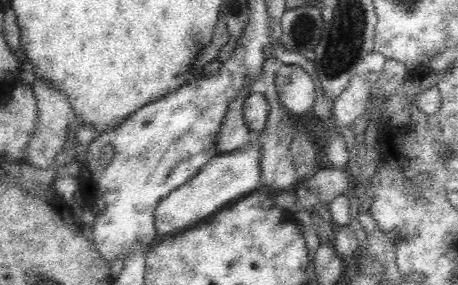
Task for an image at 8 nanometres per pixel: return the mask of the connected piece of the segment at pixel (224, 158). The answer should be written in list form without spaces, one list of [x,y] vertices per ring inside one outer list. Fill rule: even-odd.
[[[260,134],[256,135],[259,140],[242,148],[242,151],[231,154],[218,154],[205,164],[194,178],[190,178],[185,184],[176,188],[169,196],[162,199],[154,212],[156,232],[160,236],[170,236],[186,230],[204,218],[212,216],[214,212],[230,204],[232,200],[246,196],[261,185],[261,160],[262,147],[260,147]]]

